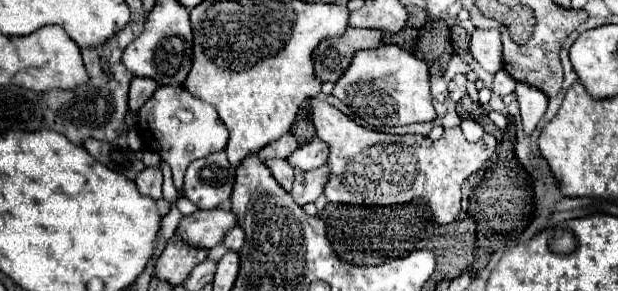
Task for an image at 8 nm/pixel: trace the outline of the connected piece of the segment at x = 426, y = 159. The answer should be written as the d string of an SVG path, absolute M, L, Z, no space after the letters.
M311 98L311 108L313 108L313 124L317 128L317 136L329 144L327 166L331 168L331 178L325 186L325 196L329 204L319 216L327 222L329 240L339 258L361 266L381 264L391 258L401 258L409 250L427 248L427 230L431 228L431 222L435 220L435 224L447 224L457 218L461 210L463 180L482 169L491 160L495 154L495 146L498 145L495 136L491 134L485 134L475 144L467 142L459 126L445 128L439 140L431 140L427 136L417 136L417 134L405 134L405 136L383 134L359 126L347 114L343 114L341 110L319 98Z

